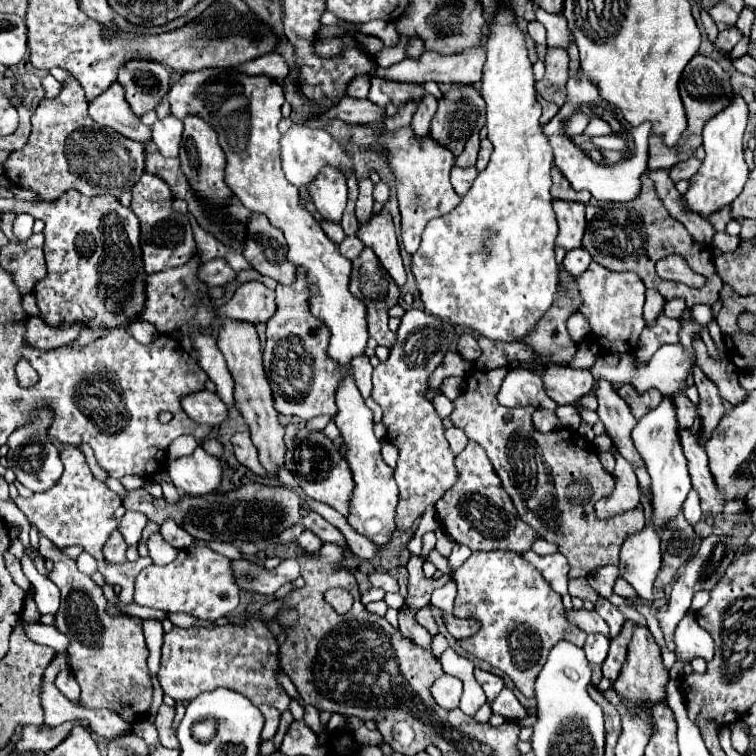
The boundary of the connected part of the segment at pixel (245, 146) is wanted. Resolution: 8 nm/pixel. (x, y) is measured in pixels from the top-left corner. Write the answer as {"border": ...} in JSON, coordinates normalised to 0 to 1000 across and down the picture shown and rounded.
{"border":[[[266,90],[247,95],[231,106],[221,132],[226,135],[226,151],[237,159],[263,151],[274,159],[290,180],[290,193],[300,206],[298,243],[332,280],[345,280],[356,294],[377,307],[382,323],[382,344],[390,352],[403,352],[411,381],[411,413],[425,421],[438,437],[435,471],[459,484],[467,471],[480,468],[488,442],[483,423],[483,405],[462,386],[464,344],[448,336],[422,294],[396,272],[396,249],[382,243],[372,222],[369,185],[372,175],[366,164],[372,159],[372,140],[377,135],[374,116],[356,101],[329,101],[313,95],[313,90]]]}

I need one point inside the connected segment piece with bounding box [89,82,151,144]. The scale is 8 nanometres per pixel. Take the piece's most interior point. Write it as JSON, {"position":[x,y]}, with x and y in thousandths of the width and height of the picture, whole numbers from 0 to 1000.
{"position":[146,144]}

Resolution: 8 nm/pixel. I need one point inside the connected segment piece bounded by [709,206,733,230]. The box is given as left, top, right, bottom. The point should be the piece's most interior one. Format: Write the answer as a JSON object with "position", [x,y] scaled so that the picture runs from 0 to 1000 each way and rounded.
{"position":[952,290]}

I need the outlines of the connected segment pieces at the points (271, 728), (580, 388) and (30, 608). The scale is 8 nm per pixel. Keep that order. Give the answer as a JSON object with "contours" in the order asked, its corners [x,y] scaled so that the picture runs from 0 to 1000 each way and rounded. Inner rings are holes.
{"contours":[[[[345,934],[345,942],[351,947],[351,963],[348,963],[348,979],[358,979],[369,963],[369,952],[372,952],[372,942],[361,934]]],[[[724,484],[718,492],[724,521],[737,534],[761,534],[784,516],[784,497],[779,489],[763,489],[753,484]]],[[[41,778],[41,783],[36,786],[36,796],[33,796],[33,810],[30,810],[30,815],[33,815],[36,823],[46,823],[46,820],[52,817],[49,799],[46,799],[46,794],[44,794],[44,778]]]]}

